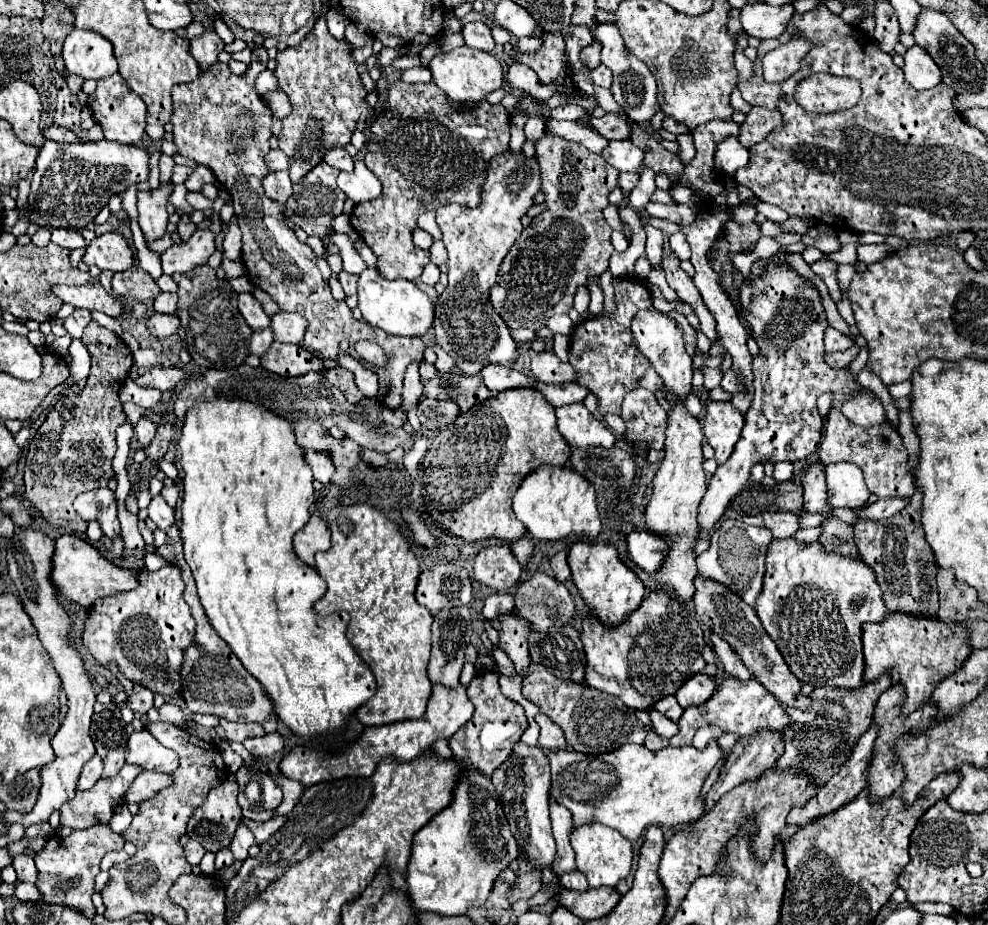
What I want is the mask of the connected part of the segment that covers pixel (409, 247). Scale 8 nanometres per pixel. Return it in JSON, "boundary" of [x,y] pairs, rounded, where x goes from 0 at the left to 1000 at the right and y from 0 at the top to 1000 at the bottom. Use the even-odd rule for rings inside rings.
{"boundary":[[[399,88],[393,92],[391,111],[385,118],[385,124],[374,135],[377,148],[368,176],[387,196],[389,206],[379,217],[362,219],[354,232],[354,241],[383,278],[381,291],[389,302],[421,304],[427,297],[427,291],[435,284],[435,280],[433,271],[423,269],[417,263],[417,250],[421,248],[423,235],[433,226],[441,226],[453,219],[482,224],[486,219],[486,204],[488,194],[492,194],[494,172],[506,163],[512,163],[514,159],[516,129],[508,114],[496,114],[494,109],[488,109],[480,124],[464,124],[464,120],[455,120],[451,111],[451,103],[447,103],[439,90],[415,92],[409,88]]]}

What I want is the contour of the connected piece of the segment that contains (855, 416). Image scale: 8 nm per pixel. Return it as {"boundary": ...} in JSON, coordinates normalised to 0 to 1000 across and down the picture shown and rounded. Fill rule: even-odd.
{"boundary":[[[872,421],[872,425],[868,423],[866,429],[854,434],[850,438],[850,444],[866,459],[877,459],[877,462],[883,462],[883,459],[891,459],[895,455],[895,442],[893,442],[893,436],[891,431],[885,429],[883,423],[879,421]]]}

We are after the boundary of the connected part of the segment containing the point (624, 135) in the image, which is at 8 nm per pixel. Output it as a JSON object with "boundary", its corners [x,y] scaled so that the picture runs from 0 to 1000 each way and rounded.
{"boundary":[[[613,122],[611,126],[597,126],[597,137],[601,137],[607,146],[611,146],[613,150],[636,150],[636,146],[640,144],[638,137],[638,129],[634,124],[626,124],[626,122]]]}

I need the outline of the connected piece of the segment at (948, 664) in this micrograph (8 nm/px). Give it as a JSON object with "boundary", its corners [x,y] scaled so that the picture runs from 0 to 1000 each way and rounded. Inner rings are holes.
{"boundary":[[[913,661],[899,663],[897,669],[891,674],[872,676],[872,695],[874,695],[874,715],[877,715],[874,738],[889,734],[893,725],[905,723],[905,730],[909,730],[911,738],[917,743],[917,760],[915,760],[913,771],[923,771],[933,762],[933,758],[939,758],[943,754],[945,743],[953,734],[957,734],[957,730],[970,725],[974,715],[984,706],[982,684],[978,682],[978,674],[953,671],[951,667],[935,667],[935,665],[923,665],[923,663],[913,663]]]}

